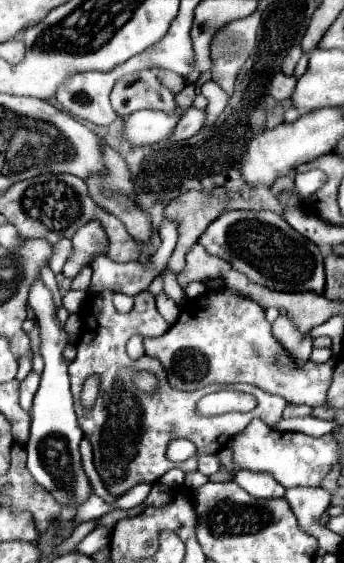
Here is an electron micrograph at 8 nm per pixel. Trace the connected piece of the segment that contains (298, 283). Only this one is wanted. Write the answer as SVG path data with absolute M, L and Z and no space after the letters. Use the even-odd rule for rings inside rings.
M231 210L221 214L199 238L199 244L221 260L229 262L235 270L243 272L249 280L263 284L273 290L283 292L323 292L325 290L325 270L323 256L313 242L307 242L299 232L283 220L283 216L267 210ZM291 232L291 236L289 236Z

